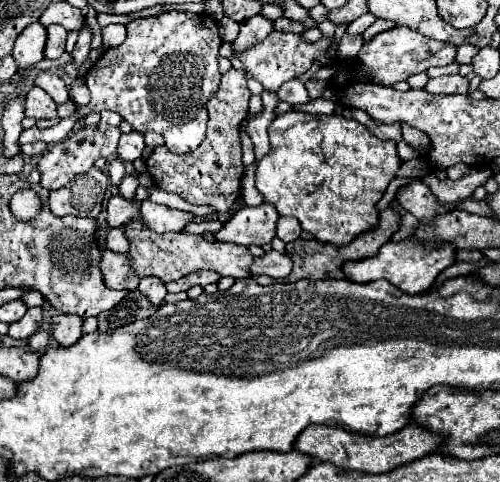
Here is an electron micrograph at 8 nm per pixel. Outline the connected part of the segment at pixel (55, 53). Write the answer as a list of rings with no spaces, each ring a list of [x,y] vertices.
[[[59,25],[47,27],[47,45],[45,45],[45,57],[47,59],[57,59],[65,53],[65,41],[67,41],[67,31]]]

